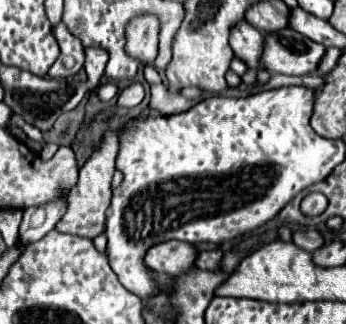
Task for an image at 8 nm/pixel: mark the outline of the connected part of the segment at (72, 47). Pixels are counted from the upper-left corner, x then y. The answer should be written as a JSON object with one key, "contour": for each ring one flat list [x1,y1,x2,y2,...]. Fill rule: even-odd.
{"contour":[[58,24,54,30,54,36,60,44,60,56,48,70,50,78,68,78,74,76,84,68,84,46,78,38,74,38,64,24]]}

